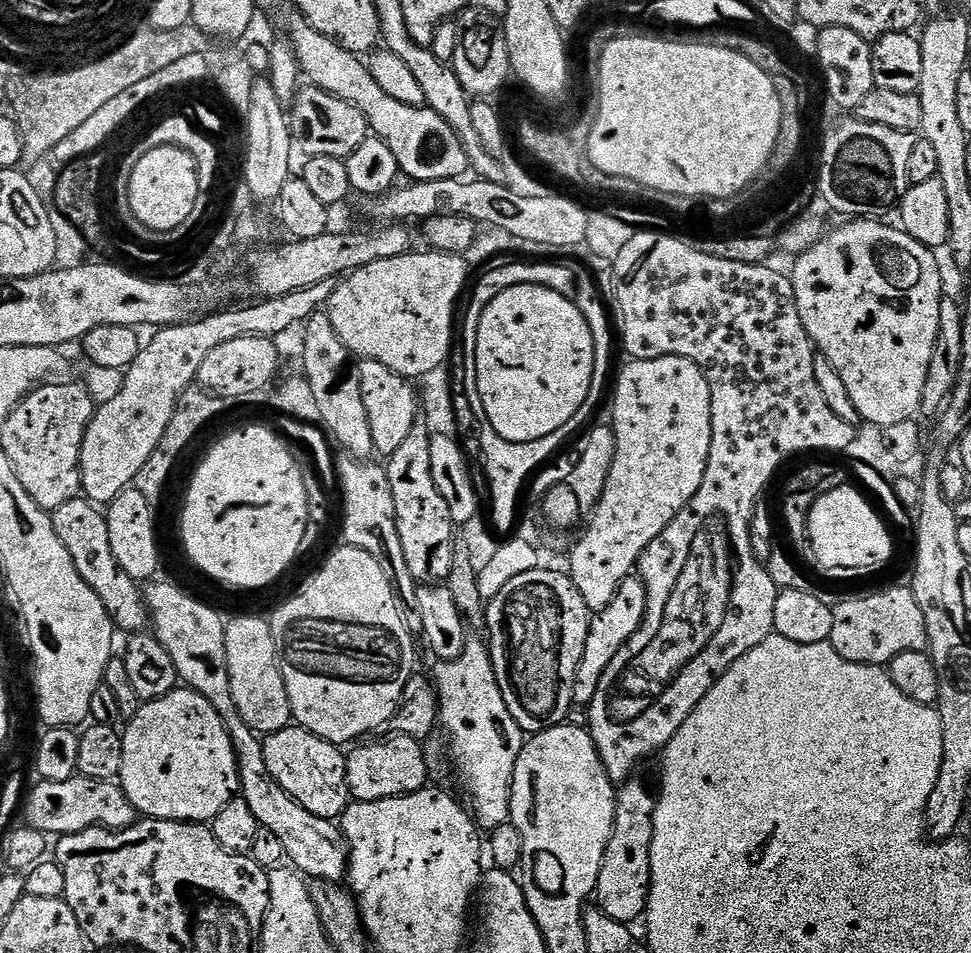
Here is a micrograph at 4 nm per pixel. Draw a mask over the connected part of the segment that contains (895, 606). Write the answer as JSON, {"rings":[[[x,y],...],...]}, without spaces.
{"rings":[[[911,587],[884,588],[869,596],[848,596],[832,605],[834,626],[830,630],[832,648],[851,664],[886,666],[898,654],[922,652],[928,648],[926,618],[918,607]]]}

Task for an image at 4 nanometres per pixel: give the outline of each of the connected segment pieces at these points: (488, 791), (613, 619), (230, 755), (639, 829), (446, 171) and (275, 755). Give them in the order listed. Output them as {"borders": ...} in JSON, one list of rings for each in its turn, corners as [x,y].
{"borders":[[[[469,638],[456,660],[435,666],[434,683],[440,697],[439,727],[448,735],[456,768],[464,779],[465,790],[472,795],[471,815],[481,829],[507,824],[512,815],[514,766],[526,743],[526,734],[514,722],[510,710],[506,710],[488,645],[483,639]]],[[[633,574],[625,578],[622,586],[618,586],[618,594],[610,598],[610,606],[589,619],[586,647],[582,650],[582,662],[578,662],[578,674],[574,678],[573,705],[591,704],[594,694],[598,694],[598,682],[602,682],[602,674],[606,674],[606,666],[614,662],[618,650],[622,650],[622,646],[626,646],[626,642],[630,642],[630,638],[634,638],[636,631],[642,626],[647,605],[646,586],[639,575]]],[[[177,686],[162,698],[141,703],[138,714],[134,714],[134,718],[122,728],[122,770],[118,783],[141,817],[212,821],[226,802],[237,799],[240,790],[240,771],[234,746],[218,710],[214,710],[202,694],[187,686]]],[[[637,778],[629,779],[619,785],[616,793],[616,817],[610,842],[598,874],[594,893],[595,907],[601,908],[610,918],[631,925],[645,915],[648,907],[648,895],[652,885],[652,867],[650,866],[650,846],[654,838],[654,810],[657,797]]],[[[299,14],[289,18],[290,41],[296,52],[299,71],[309,76],[311,83],[323,92],[334,94],[362,110],[368,120],[369,129],[394,150],[401,173],[412,179],[437,180],[438,178],[460,178],[469,171],[468,155],[446,118],[430,107],[414,108],[390,98],[368,72],[367,63],[357,53],[341,48],[338,42],[326,38],[308,25]]],[[[289,726],[265,735],[263,741],[266,767],[270,769],[270,774],[274,774],[274,782],[278,782],[278,786],[282,786],[282,790],[286,790],[300,808],[327,820],[336,820],[344,815],[350,803],[350,793],[346,756],[337,745],[299,726]]]]}

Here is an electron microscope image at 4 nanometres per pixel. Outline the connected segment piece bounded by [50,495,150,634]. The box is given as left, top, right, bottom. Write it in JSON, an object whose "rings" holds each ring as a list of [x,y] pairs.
{"rings":[[[83,495],[75,496],[70,502],[58,506],[50,514],[54,534],[58,534],[62,546],[70,550],[70,558],[74,558],[74,566],[78,566],[78,574],[82,574],[86,586],[102,598],[106,610],[110,614],[113,625],[124,634],[135,634],[149,627],[148,603],[144,600],[141,585],[122,566],[118,566],[118,558],[114,558],[114,550],[110,550],[110,530],[108,517],[97,505]]]}

